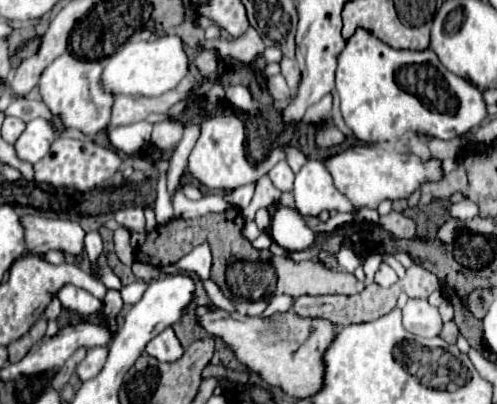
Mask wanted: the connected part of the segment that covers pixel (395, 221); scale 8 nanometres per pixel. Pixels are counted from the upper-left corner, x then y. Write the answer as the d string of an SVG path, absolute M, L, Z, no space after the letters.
M390 211L386 217L380 217L378 221L388 233L392 233L394 237L400 237L400 239L414 239L416 237L416 225L410 217L402 215L402 213L396 213L396 211Z

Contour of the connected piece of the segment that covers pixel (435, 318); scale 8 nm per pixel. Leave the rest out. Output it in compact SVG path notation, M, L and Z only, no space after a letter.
M408 299L404 313L404 327L418 337L434 337L442 329L442 317L428 299Z

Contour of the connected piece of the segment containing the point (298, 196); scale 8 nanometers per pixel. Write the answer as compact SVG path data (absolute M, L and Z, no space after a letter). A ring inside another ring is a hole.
M306 161L306 165L296 173L296 181L294 181L294 201L296 207L302 215L308 217L316 217L322 211L342 211L342 193L336 189L330 171L326 169L326 165L322 161Z

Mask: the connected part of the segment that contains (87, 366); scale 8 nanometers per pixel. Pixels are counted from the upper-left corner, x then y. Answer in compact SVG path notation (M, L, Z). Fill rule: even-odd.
M98 347L98 349L90 349L86 359L76 367L76 375L86 381L90 377L96 377L102 371L102 365L106 363L106 353L108 347Z

